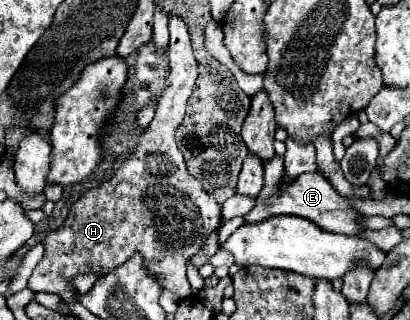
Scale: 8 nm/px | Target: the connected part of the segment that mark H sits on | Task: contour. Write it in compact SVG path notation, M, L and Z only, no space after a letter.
M173 16L169 32L167 88L159 98L153 122L113 178L85 192L73 204L63 226L43 236L45 256L29 278L29 290L51 292L63 302L75 304L77 288L73 278L77 274L97 274L101 278L139 252L145 268L163 288L179 294L179 298L187 298L193 292L187 282L187 262L205 246L207 236L221 226L221 206L187 172L183 154L175 144L175 128L185 116L187 100L197 80L197 60L183 20Z

